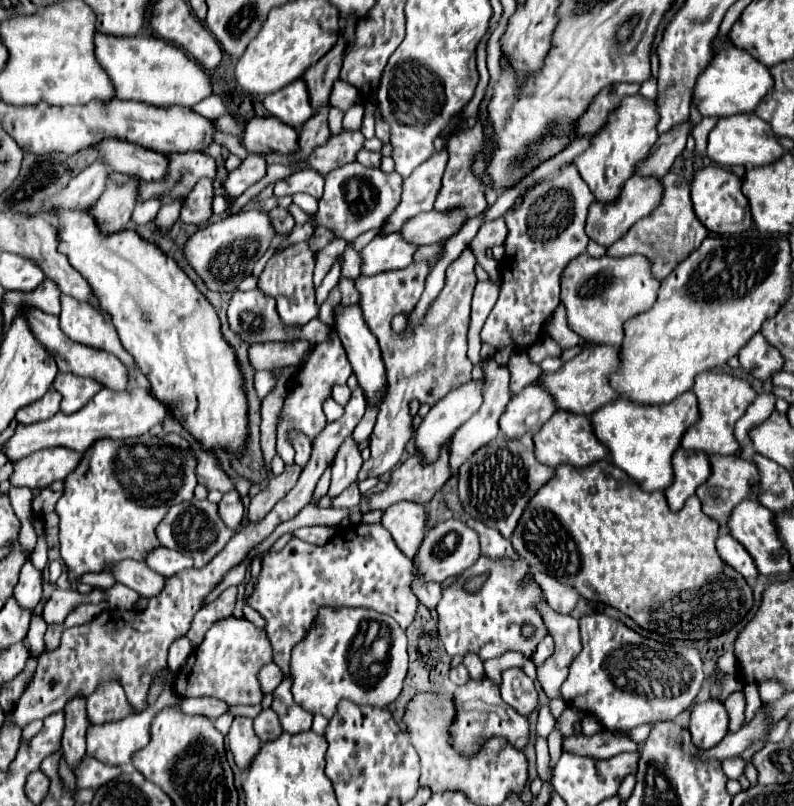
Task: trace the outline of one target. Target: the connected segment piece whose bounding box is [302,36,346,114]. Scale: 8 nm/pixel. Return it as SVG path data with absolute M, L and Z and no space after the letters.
M340 36L334 50L330 50L330 54L326 54L324 58L320 58L318 66L312 66L302 76L302 80L308 86L310 104L314 108L314 114L318 114L318 110L322 106L326 106L326 102L330 98L330 92L332 92L332 84L338 80L338 72L340 72L344 54L346 54L346 44L344 44L344 38Z

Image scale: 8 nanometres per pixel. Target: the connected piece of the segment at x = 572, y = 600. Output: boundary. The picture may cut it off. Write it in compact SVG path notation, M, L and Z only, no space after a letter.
M534 572L534 578L540 584L540 588L544 590L546 602L554 612L570 614L576 608L576 604L580 600L580 594L578 594L578 590L574 586L566 586L566 584L550 578L548 574Z

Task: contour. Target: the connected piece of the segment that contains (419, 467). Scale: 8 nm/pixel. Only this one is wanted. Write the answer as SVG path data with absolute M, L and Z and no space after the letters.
M448 446L442 448L438 460L436 462L430 462L430 464L428 462L422 462L422 456L420 454L412 454L412 456L406 458L406 462L402 462L400 468L396 468L392 472L392 480L390 480L388 488L382 494L364 498L360 502L360 512L368 512L368 510L374 510L374 508L386 510L388 506L392 506L394 502L400 502L400 500L428 504L432 500L432 496L448 482L448 478L450 478L450 454L448 454Z

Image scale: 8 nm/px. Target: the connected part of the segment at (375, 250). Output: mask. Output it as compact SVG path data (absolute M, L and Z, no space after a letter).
M398 232L376 236L370 244L366 244L360 254L360 272L362 276L374 276L388 270L400 270L412 264L412 254L416 246L402 240Z

